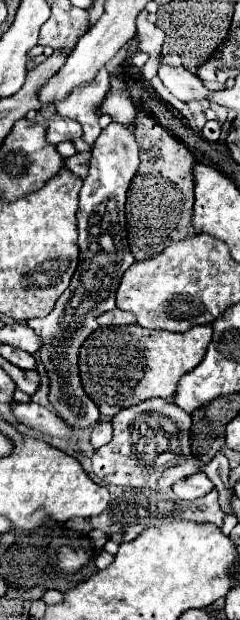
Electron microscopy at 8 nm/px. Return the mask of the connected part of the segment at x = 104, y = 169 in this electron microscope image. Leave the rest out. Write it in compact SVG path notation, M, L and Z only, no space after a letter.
M110 123L102 135L96 139L92 149L90 173L80 189L78 205L78 245L80 263L72 277L70 287L58 299L54 311L44 319L28 319L26 323L42 337L44 345L40 349L40 361L44 363L50 377L50 401L56 413L76 427L94 425L100 417L98 407L90 401L80 385L78 375L78 349L84 339L98 327L96 317L104 311L116 307L116 289L124 271L134 263L130 247L126 241L126 219L124 203L126 191L132 177L140 165L138 145L134 133L118 123Z

